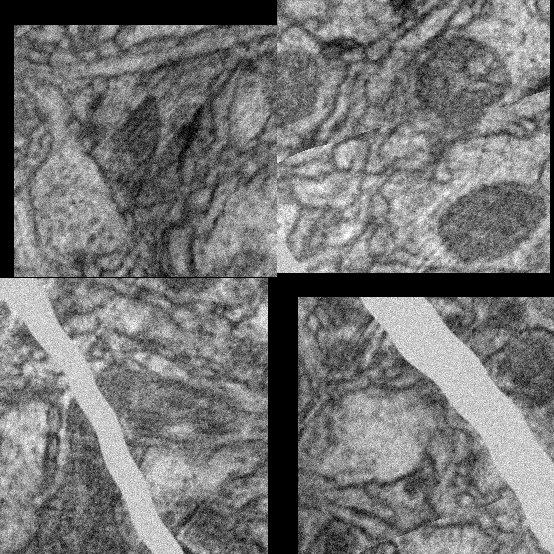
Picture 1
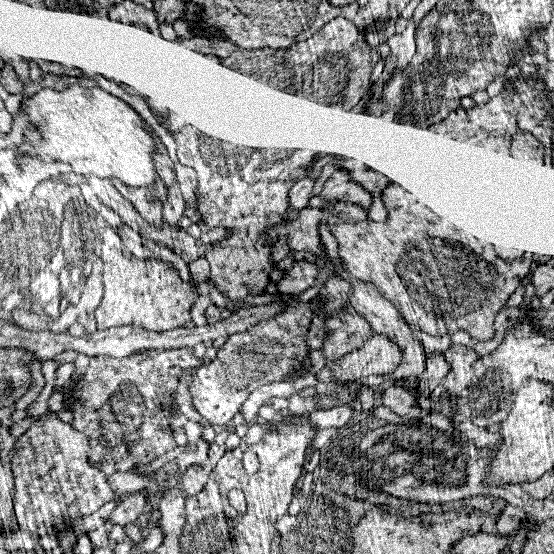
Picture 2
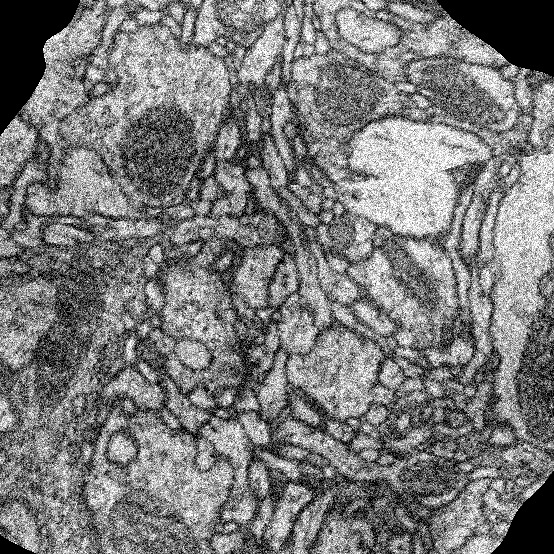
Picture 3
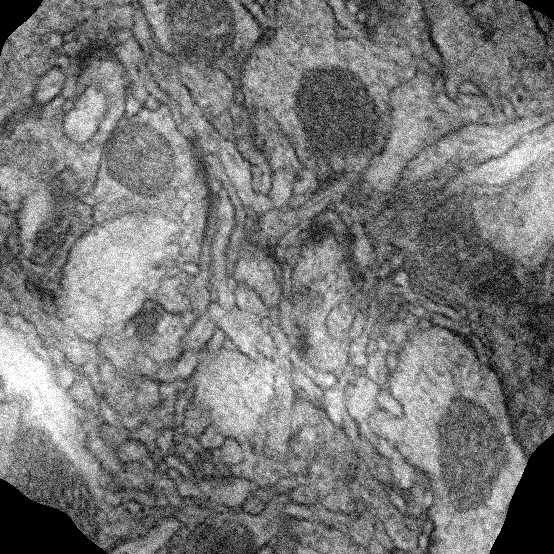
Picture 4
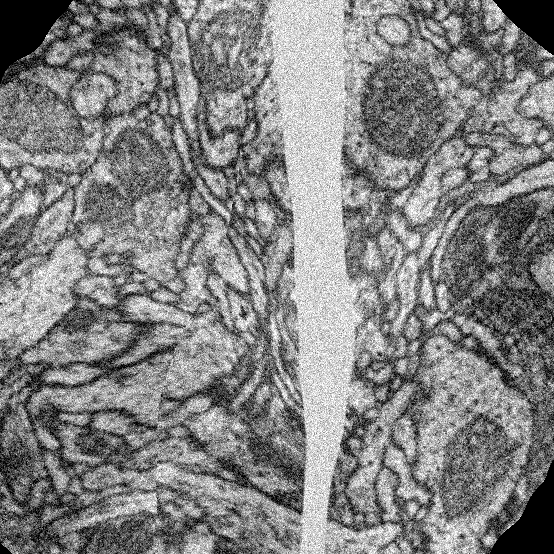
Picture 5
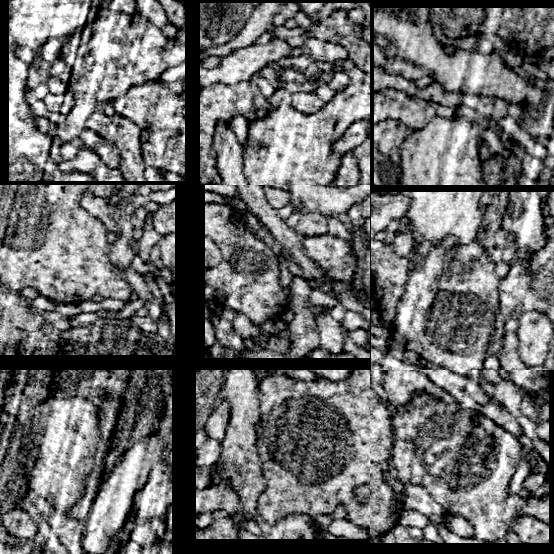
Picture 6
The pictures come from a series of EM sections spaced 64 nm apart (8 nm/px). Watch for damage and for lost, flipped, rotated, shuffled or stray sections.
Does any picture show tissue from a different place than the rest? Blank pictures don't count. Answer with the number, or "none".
none

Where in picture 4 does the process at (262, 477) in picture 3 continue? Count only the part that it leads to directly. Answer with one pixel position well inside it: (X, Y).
(381, 472)

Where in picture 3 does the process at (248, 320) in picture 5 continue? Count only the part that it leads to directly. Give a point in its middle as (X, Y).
(285, 280)

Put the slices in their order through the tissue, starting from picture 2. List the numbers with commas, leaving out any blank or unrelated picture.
2, 1, 5, 6, 4, 3

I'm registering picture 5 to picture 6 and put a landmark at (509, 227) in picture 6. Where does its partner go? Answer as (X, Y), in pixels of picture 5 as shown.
(49, 202)

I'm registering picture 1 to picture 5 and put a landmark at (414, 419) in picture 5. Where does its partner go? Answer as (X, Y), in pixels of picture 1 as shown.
(249, 192)

